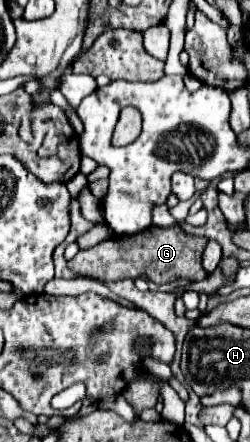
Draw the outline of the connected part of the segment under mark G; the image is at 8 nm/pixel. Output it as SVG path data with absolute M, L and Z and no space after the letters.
M178 225L148 227L134 235L114 235L94 245L92 249L78 251L78 255L68 261L68 267L86 277L98 277L102 281L120 281L136 277L148 277L156 285L172 283L178 279L202 281L206 279L206 271L202 269L202 251L206 243L206 237L188 235Z

